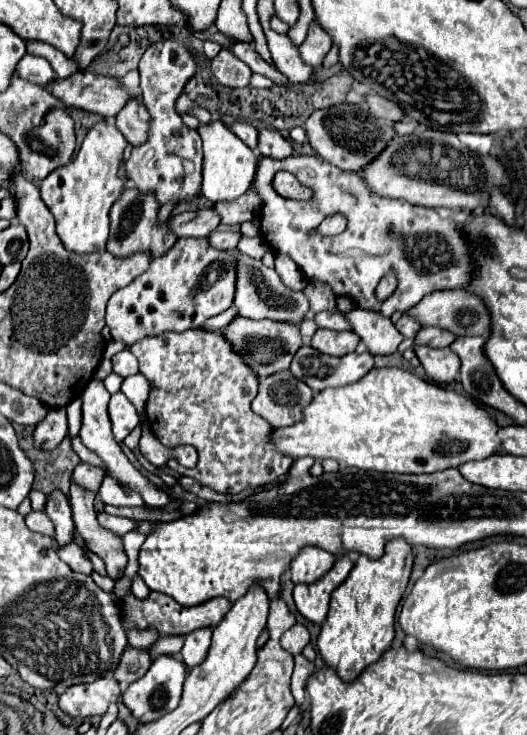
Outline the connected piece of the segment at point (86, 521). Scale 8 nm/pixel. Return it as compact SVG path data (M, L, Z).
M70 480L70 506L72 506L74 522L76 522L76 532L84 540L82 548L98 554L106 564L108 576L116 580L124 574L124 568L128 564L122 538L112 532L106 532L98 524L92 502L94 502L94 492L84 490L74 480Z

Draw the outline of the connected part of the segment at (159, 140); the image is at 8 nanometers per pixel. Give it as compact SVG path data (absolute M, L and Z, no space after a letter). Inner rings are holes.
M160 40L152 44L138 64L140 88L144 106L148 108L150 120L150 136L146 144L132 148L130 158L124 162L126 174L136 182L140 192L154 190L156 200L166 204L170 200L190 202L200 194L202 188L202 138L196 130L184 126L180 114L174 104L182 94L186 82L196 74L196 62L188 48L178 40ZM150 152L148 160L142 160ZM142 160L142 166L138 166Z

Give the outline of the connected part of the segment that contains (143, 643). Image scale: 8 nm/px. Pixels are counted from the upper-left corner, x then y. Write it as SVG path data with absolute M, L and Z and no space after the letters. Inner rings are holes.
M134 628L132 632L126 630L126 634L128 634L128 644L140 650L150 650L154 642L160 638L160 634L156 634L154 630L138 630L138 628Z

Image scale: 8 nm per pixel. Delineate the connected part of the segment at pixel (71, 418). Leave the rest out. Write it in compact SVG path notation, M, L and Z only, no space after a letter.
M74 398L66 406L66 410L68 410L68 432L70 432L70 436L78 436L80 422L82 422L82 400Z

